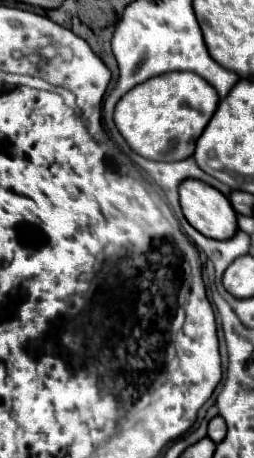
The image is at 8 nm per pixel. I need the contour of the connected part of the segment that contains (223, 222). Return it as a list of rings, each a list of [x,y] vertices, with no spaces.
[[[186,179],[180,183],[180,205],[190,225],[210,239],[230,239],[238,231],[230,201],[208,183]]]

